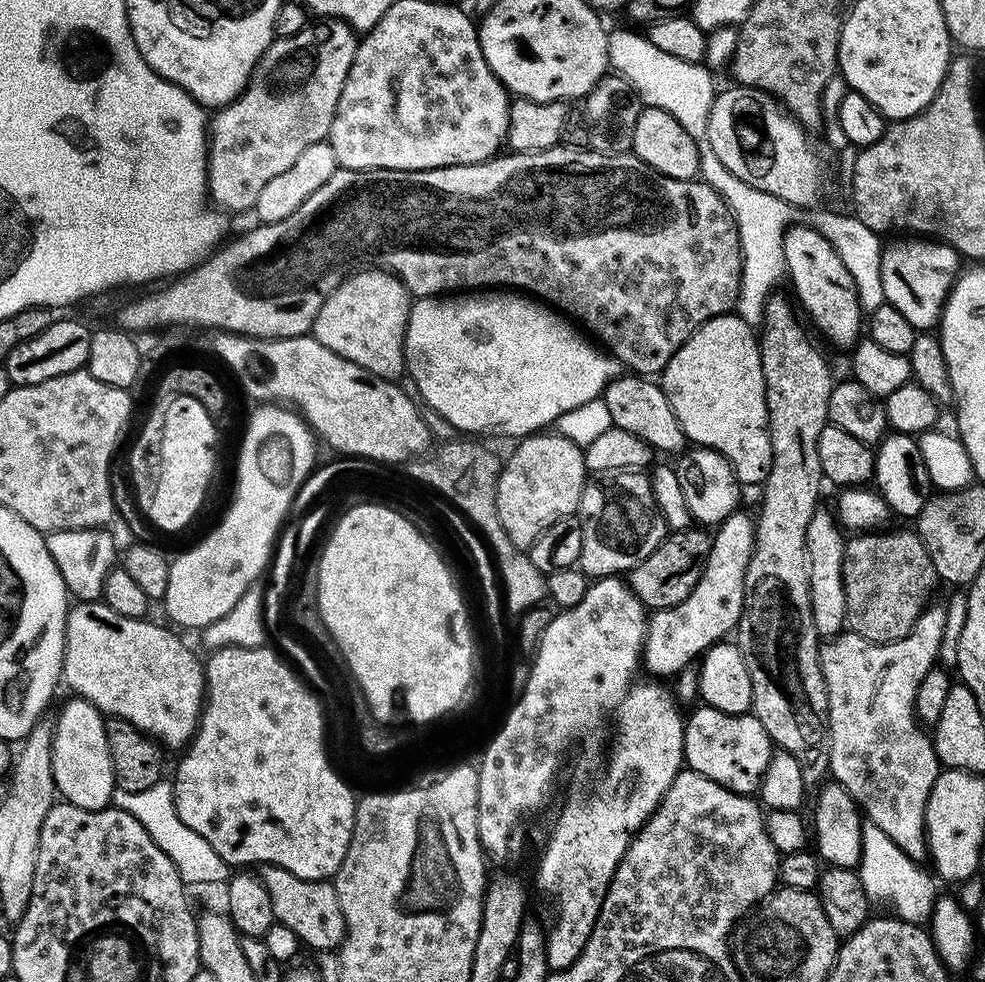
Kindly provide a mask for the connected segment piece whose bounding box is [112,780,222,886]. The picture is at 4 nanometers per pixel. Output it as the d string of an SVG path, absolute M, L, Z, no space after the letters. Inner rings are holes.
M160 781L149 790L134 792L117 789L112 794L112 804L134 814L148 828L154 842L157 842L159 848L174 862L187 885L214 884L219 880L222 861L218 854L215 854L214 848L200 834L191 830L190 826L186 826L178 816L173 802L173 788L169 781Z

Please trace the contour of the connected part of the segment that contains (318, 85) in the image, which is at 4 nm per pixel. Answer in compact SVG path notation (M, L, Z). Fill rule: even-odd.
M343 20L316 22L316 25L314 24L306 26L302 31L293 36L282 36L273 39L271 46L267 48L262 54L262 58L256 64L256 69L252 71L252 76L249 78L246 87L244 87L244 91L231 104L226 104L223 108L219 109L213 115L216 116L213 120L211 117L210 143L208 146L208 194L211 203L225 213L244 212L247 208L248 211L255 209L258 194L262 194L262 186L266 186L266 182L270 182L270 178L278 178L278 174L290 170L290 166L294 166L294 161L297 160L298 154L302 154L302 150L306 150L306 146L314 146L315 144L321 143L327 137L330 126L334 122L334 114L338 106L338 98L342 94L342 86L346 82L346 74L354 62L358 36Z

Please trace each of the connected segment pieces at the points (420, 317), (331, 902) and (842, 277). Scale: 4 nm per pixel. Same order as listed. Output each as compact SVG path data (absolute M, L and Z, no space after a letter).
M472 290L467 294L425 296L413 303L412 310L408 314L408 325L404 335L404 362L410 376L412 372L412 380L416 383L417 390L420 391L419 399L421 401L424 399L431 411L438 413L446 422L450 422L457 433L471 434L476 438L488 438L484 436L523 438L555 425L556 419L562 414L597 399L603 393L605 386L621 375L620 361L597 347L587 335L579 336L575 327L577 328L577 325L565 319L555 307L516 290Z
M263 865L258 875L270 893L277 924L285 924L299 938L305 949L316 948L317 953L331 952L344 943L346 922L342 906L338 906L338 894L335 883L327 880L307 880L282 870L282 866Z
M792 224L784 229L784 267L787 279L800 299L799 307L808 311L816 328L840 348L851 349L862 336L862 309L856 293L854 278L842 264L834 246L817 230L802 224Z

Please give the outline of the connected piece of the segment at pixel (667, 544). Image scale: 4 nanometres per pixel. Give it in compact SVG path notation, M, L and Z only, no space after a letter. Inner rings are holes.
M691 526L683 531L673 531L665 536L664 541L656 547L650 558L642 558L638 566L627 573L626 583L633 594L643 602L645 609L673 608L678 606L694 590L698 578L704 572L704 567L710 554L713 537L704 532L698 532Z

